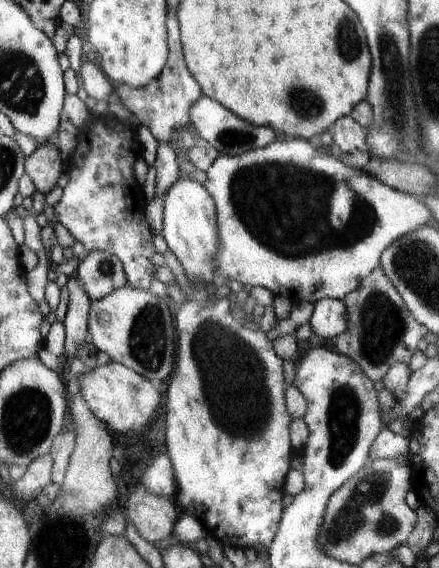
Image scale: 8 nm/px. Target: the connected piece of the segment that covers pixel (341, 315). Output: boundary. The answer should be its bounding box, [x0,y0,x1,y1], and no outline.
[310,299,347,342]

